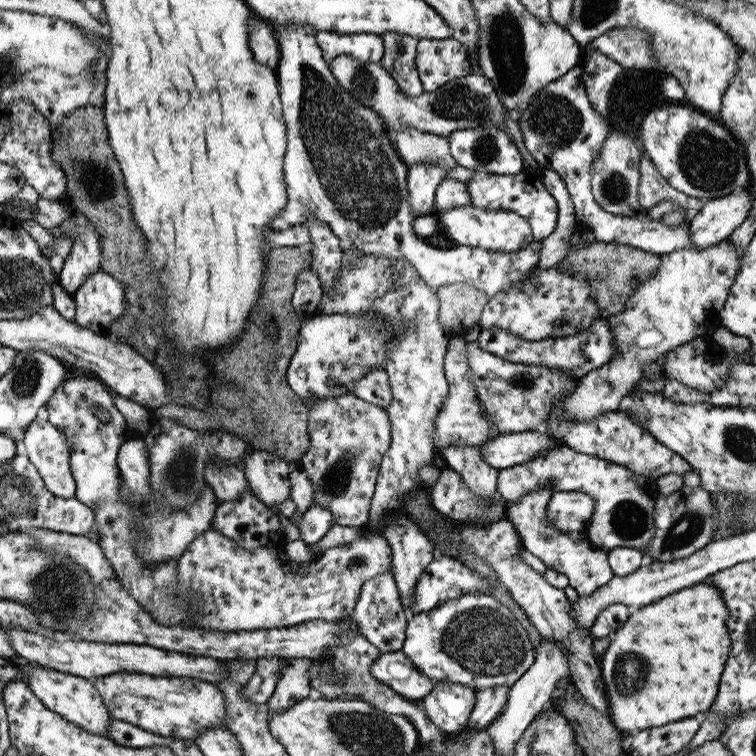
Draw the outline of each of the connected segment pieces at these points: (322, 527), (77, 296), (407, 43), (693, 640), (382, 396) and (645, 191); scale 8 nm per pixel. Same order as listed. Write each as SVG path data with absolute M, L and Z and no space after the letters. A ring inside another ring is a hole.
M310 505L299 524L300 540L306 544L318 542L335 525L333 514L320 505Z
M101 268L86 278L72 298L76 303L74 322L101 335L107 335L108 326L126 310L124 285Z
M398 31L381 34L384 54L379 63L399 84L399 89L406 96L418 96L423 93L423 86L415 65L419 38L400 34Z
M706 582L632 611L599 659L611 721L618 731L636 734L681 719L699 718L709 710L731 652L728 617L722 591Z
M369 368L369 373L360 377L354 384L352 394L386 408L392 402L391 384L385 369Z
M644 153L641 156L640 164L640 186L638 186L638 203L645 212L662 201L667 201L676 206L676 208L687 208L687 210L700 211L705 201L682 194L675 190L658 173L651 158Z

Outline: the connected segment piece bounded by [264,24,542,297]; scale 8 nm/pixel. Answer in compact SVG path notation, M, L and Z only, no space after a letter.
M279 24L273 30L281 52L276 75L287 134L283 171L288 203L286 209L264 229L264 240L269 248L309 246L310 232L306 226L309 220L316 217L330 226L332 233L340 239L343 252L358 248L358 251L374 256L385 256L392 260L404 259L410 262L432 290L460 282L467 283L490 297L518 284L529 270L538 266L542 242L536 240L526 249L506 253L461 245L456 245L451 250L440 250L432 248L422 237L416 236L413 230L415 218L410 208L407 188L409 168L390 140L384 121L375 110L362 106L362 103L350 96L334 78L315 39L318 30L307 24Z

